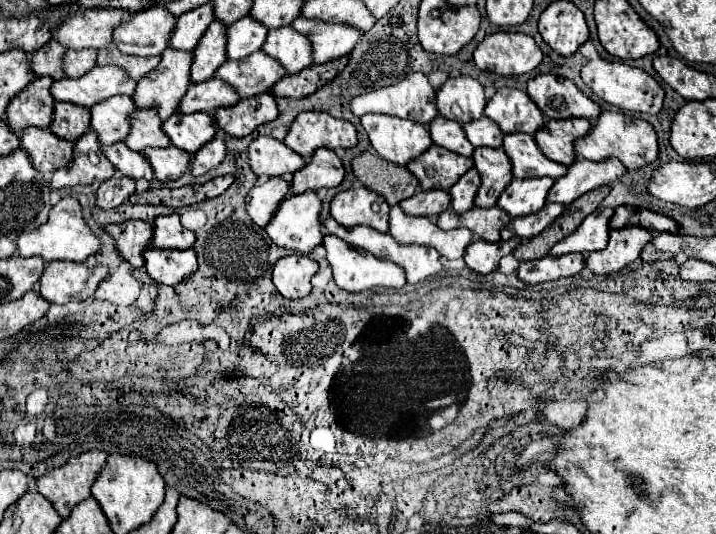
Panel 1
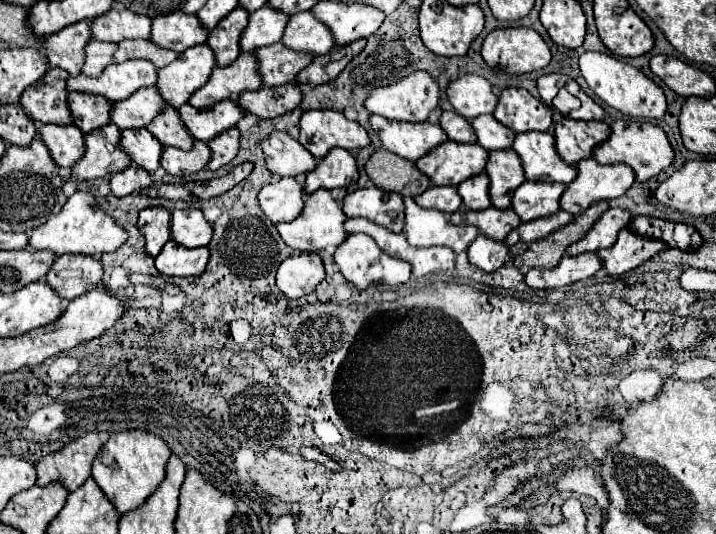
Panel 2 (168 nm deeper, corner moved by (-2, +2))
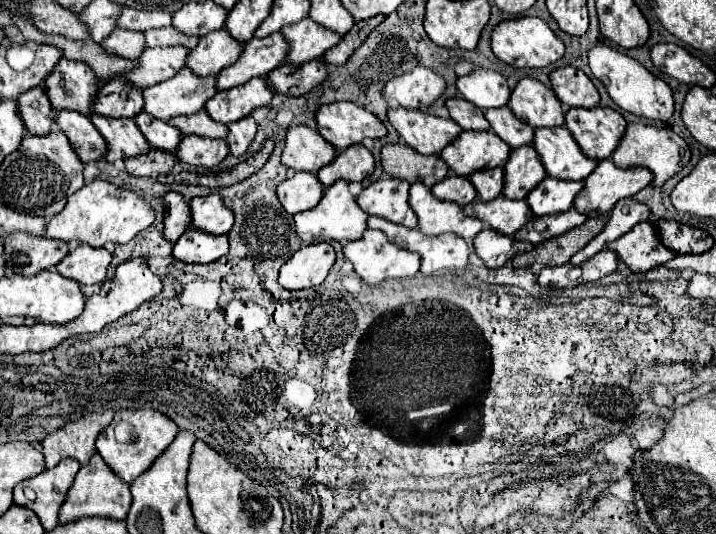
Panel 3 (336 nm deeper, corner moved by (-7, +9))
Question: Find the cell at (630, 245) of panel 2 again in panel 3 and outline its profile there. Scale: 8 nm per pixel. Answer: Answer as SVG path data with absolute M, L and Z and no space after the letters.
M652 220L638 224L626 236L614 240L614 244L608 244L608 250L614 250L634 272L648 272L656 266L664 266L676 256L676 252L670 252L670 248L662 244Z

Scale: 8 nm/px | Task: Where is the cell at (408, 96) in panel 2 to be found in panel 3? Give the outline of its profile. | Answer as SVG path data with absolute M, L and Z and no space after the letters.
M414 68L402 76L388 80L384 96L402 108L428 108L442 96L446 82L430 68Z

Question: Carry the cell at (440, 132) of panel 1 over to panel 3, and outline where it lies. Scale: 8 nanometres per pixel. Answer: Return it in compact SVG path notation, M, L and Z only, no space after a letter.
M450 98L446 100L446 106L450 110L450 116L456 124L460 124L464 130L490 130L490 124L484 118L484 112L470 104L464 98Z

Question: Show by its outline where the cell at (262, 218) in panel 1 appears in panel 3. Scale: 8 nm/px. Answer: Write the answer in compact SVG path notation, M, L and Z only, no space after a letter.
M296 172L294 178L278 186L278 200L288 214L298 214L314 208L324 196L324 186L316 174Z

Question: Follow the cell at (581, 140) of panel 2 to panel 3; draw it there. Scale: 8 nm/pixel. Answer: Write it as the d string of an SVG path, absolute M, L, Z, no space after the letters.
M570 108L566 126L586 156L602 160L610 158L626 130L626 120L612 108Z

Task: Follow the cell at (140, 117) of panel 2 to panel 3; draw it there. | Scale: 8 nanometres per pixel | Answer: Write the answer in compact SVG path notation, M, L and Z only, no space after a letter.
M182 68L182 72L178 72L174 78L148 86L144 92L144 112L150 112L152 116L168 122L172 116L200 112L206 102L218 92L216 74L196 76L190 72L190 68Z

